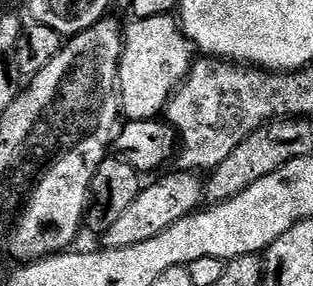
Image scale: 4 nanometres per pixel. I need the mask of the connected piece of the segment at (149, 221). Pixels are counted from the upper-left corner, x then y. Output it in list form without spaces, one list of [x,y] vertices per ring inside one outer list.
[[[175,172],[160,178],[143,187],[138,196],[134,196],[134,204],[122,212],[122,217],[102,236],[102,242],[109,250],[130,248],[132,244],[142,244],[142,240],[154,240],[158,232],[166,232],[170,224],[178,224],[178,220],[187,214],[195,214],[201,209],[206,198],[206,186],[201,175],[196,172]]]

